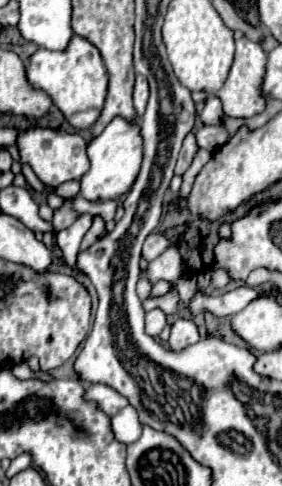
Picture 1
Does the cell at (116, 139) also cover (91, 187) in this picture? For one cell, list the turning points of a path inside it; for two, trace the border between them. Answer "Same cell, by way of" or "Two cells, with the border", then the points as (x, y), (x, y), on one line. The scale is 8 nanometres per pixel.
Same cell, by way of (92, 182)

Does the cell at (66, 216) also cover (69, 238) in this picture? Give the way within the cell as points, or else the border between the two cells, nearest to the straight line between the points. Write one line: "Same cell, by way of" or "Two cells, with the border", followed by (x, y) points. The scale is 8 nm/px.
Two cells, with the border (62, 259), (63, 253), (57, 244), (57, 234), (71, 227), (79, 215)

